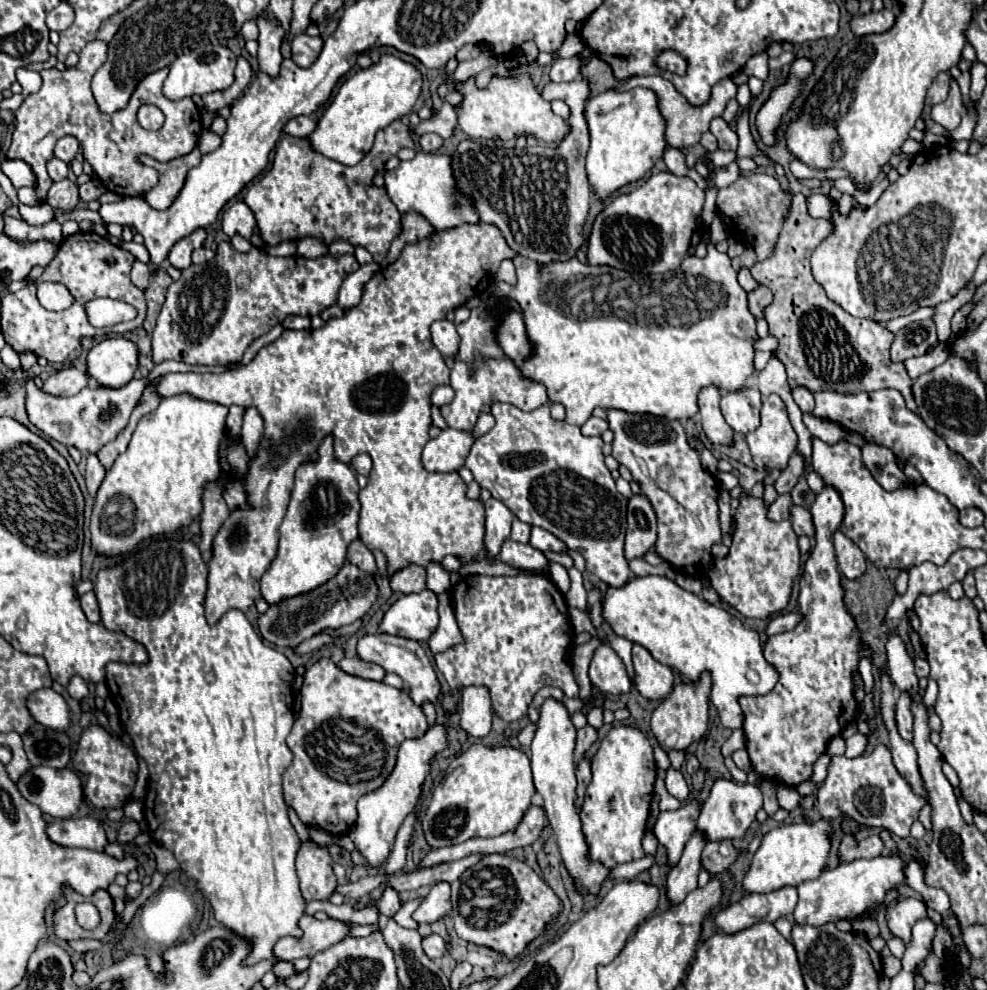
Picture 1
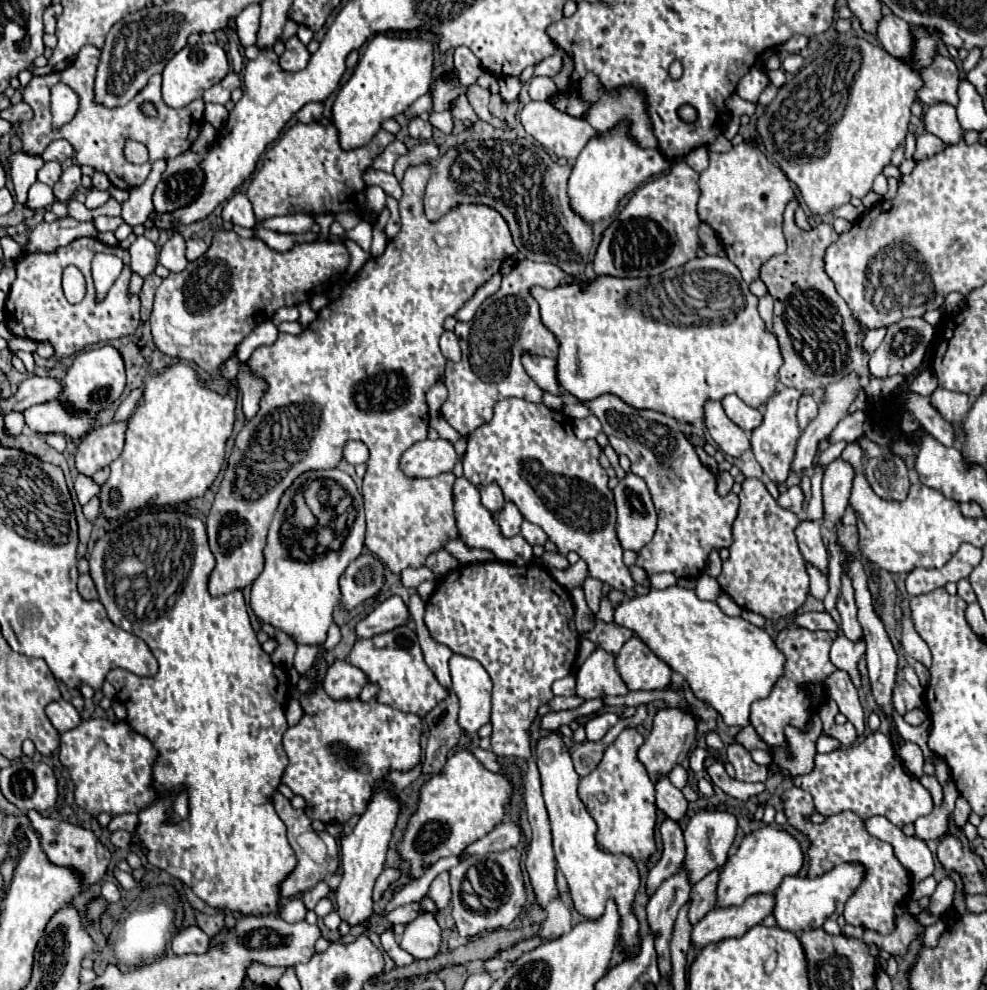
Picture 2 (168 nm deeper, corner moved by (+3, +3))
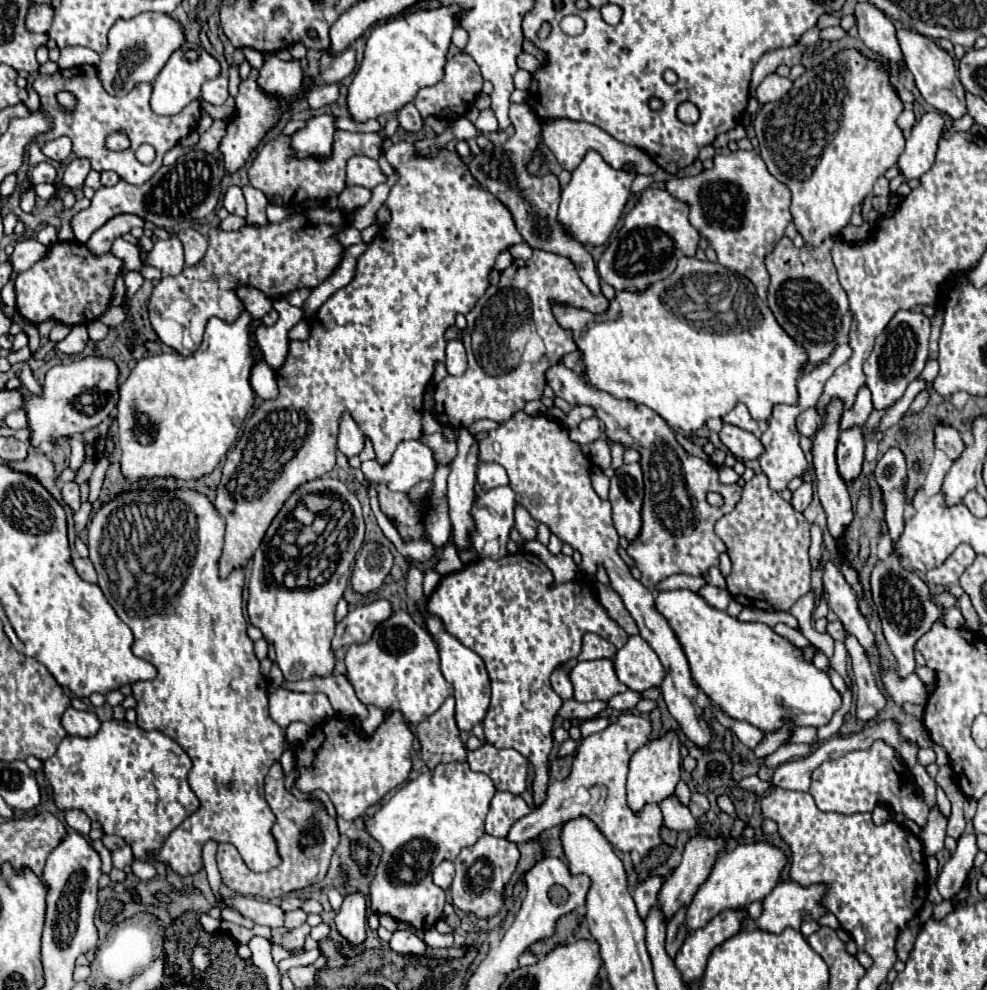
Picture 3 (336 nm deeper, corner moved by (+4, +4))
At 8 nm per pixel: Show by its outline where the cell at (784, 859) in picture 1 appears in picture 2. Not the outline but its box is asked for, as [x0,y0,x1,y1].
[718,825,804,907]

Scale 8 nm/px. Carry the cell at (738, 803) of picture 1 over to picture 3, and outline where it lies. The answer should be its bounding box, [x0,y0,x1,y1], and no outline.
[657,836,723,922]

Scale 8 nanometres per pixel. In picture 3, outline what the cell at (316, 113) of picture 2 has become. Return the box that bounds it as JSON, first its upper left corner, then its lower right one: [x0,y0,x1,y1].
[309,84,339,110]

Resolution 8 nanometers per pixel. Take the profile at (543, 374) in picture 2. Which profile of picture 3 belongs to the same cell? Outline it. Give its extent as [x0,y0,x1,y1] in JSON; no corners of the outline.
[547,364,741,592]

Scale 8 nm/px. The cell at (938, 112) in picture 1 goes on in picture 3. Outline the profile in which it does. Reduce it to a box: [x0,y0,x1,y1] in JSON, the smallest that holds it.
[899,112,943,180]

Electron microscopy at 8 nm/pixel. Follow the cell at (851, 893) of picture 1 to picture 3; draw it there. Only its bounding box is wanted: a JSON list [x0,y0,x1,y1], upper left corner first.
[755,880,827,934]

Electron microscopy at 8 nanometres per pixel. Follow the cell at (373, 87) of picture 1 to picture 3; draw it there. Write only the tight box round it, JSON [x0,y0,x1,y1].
[347,4,465,122]

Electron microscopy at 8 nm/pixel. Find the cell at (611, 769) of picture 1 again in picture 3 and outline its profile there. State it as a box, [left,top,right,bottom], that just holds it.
[509,712,663,854]

